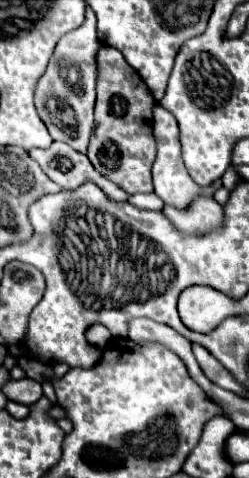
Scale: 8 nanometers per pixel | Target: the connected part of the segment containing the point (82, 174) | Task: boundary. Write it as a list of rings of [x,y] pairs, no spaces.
[[[54,142],[50,148],[46,150],[30,150],[32,160],[36,160],[40,164],[40,168],[44,170],[44,174],[56,182],[62,190],[76,190],[80,188],[80,184],[92,180],[96,186],[100,186],[100,190],[104,190],[104,194],[110,200],[128,200],[128,194],[122,192],[116,184],[112,184],[108,178],[100,176],[94,166],[90,164],[88,156],[76,152],[74,148],[70,148],[64,142]]]

